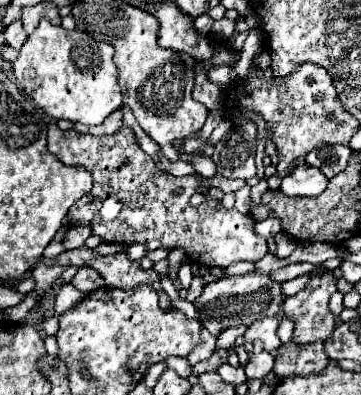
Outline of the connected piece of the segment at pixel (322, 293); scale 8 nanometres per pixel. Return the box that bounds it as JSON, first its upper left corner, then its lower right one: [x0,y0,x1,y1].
[282,270,336,344]

